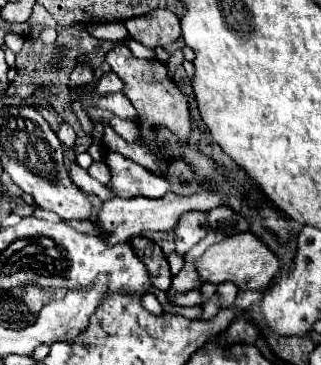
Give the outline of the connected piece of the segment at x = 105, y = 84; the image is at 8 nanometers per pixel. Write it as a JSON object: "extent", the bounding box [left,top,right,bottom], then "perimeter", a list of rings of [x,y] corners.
{"extent":[97,71,123,95],"perimeter":[[[109,71],[109,73],[105,73],[105,75],[99,79],[99,83],[97,83],[97,91],[101,91],[103,95],[105,95],[105,93],[123,91],[123,81],[117,77],[117,73]]]}

